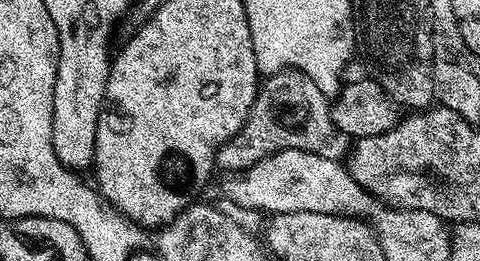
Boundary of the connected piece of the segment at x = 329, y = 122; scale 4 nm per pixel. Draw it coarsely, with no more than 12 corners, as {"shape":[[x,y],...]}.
{"shape":[[272,73],[216,167],[244,174],[288,148],[346,155],[307,74]]}

